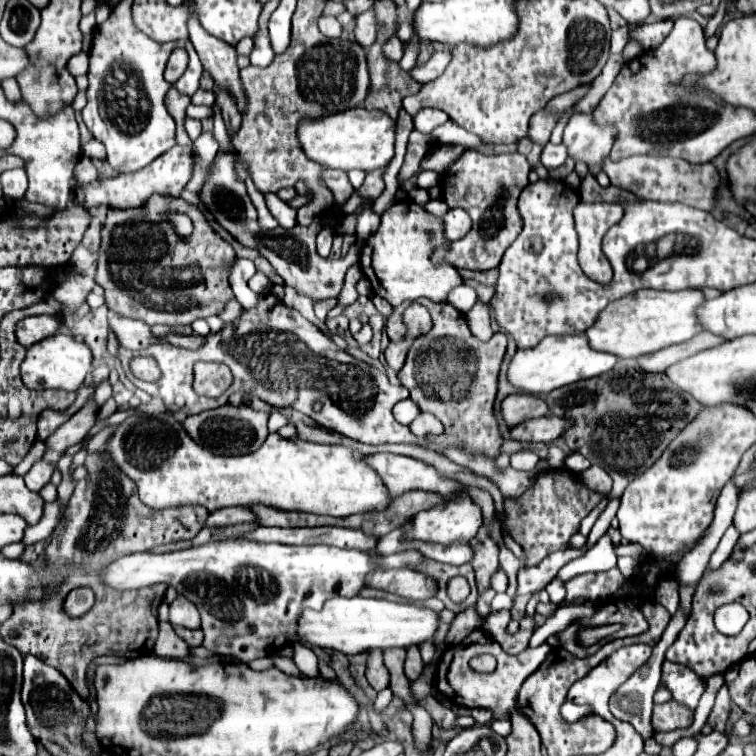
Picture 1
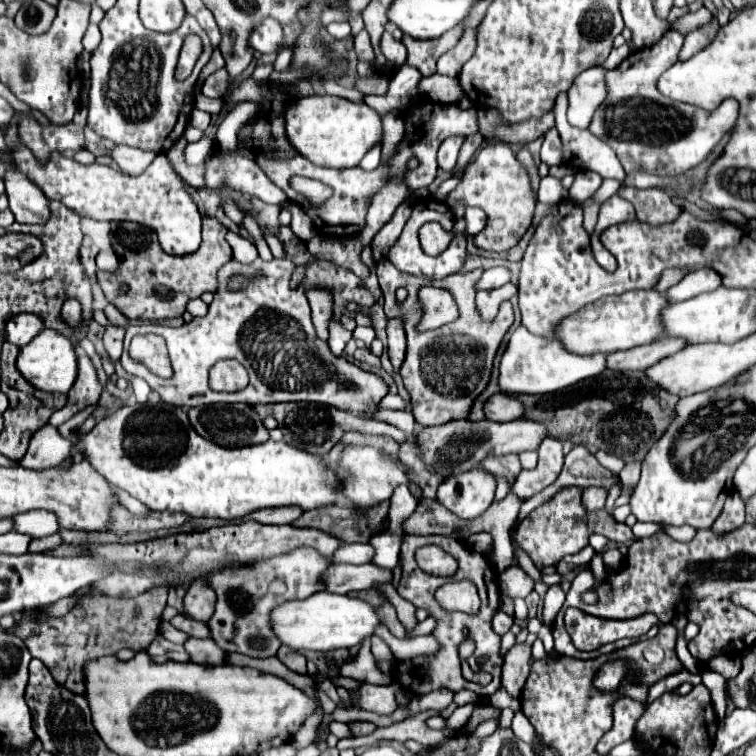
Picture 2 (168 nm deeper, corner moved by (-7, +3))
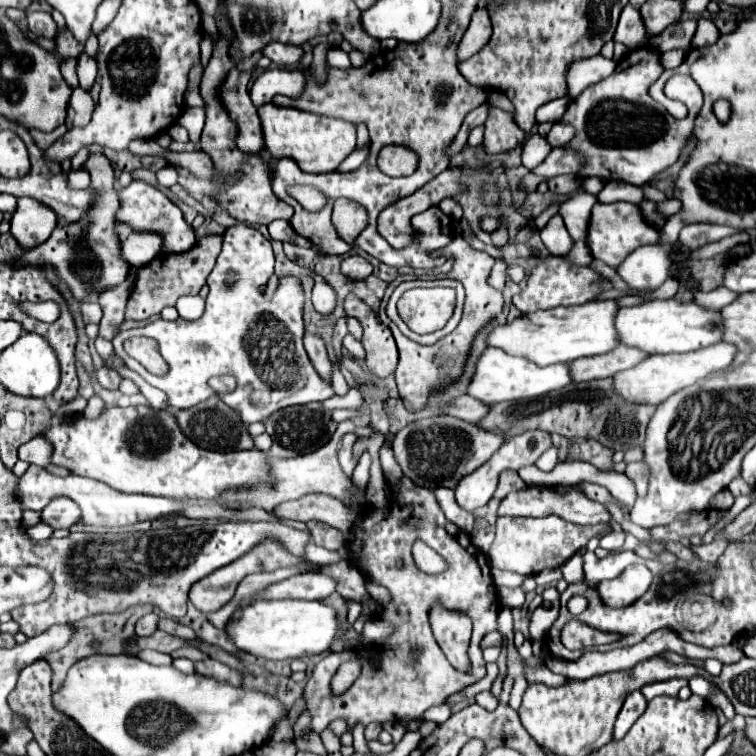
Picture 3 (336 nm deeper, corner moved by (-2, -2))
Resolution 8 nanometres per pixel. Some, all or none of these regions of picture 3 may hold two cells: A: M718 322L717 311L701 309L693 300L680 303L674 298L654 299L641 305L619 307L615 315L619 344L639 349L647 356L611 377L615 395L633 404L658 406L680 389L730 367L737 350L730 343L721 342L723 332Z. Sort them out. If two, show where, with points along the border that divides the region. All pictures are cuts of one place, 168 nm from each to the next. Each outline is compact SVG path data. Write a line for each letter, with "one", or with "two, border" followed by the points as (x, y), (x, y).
A: two, border (720, 342), (685, 352), (647, 355)

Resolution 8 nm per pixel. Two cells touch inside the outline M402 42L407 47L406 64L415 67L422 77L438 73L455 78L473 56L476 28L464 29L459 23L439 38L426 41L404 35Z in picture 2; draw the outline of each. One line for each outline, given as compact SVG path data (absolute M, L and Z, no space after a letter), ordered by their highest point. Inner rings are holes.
M459 23L452 30L445 32L445 35L427 41L404 35L402 42L407 47L406 64L415 67L422 77L436 74L438 58L453 48L462 34L464 34L464 27L462 23Z
M476 28L464 29L461 39L449 51L442 54L436 63L436 73L458 77L465 62L473 56L476 47Z

